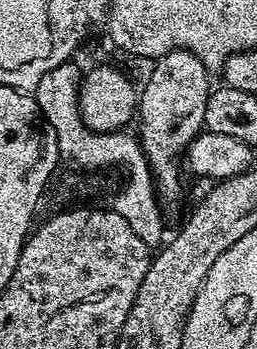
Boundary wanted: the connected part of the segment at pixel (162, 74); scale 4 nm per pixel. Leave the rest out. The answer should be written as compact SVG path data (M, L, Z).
M173 50L164 57L157 59L153 63L154 71L150 74L150 79L146 82L146 87L140 90L140 97L137 99L136 137L141 142L143 156L150 165L150 174L153 176L154 187L161 201L174 202L182 192L182 182L180 172L182 168L180 159L185 155L186 149L190 147L190 142L197 134L201 134L205 127L205 105L208 104L212 91L211 71L206 69L204 64L192 52L187 50Z

